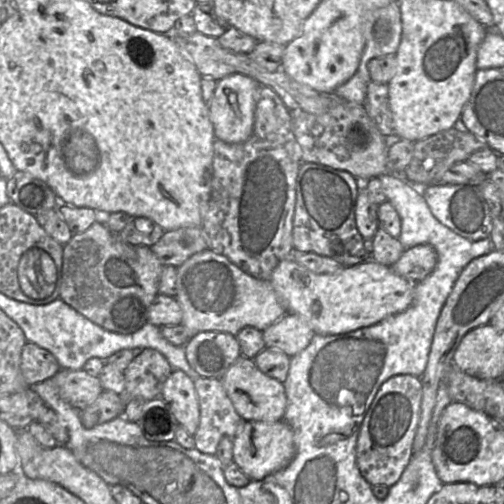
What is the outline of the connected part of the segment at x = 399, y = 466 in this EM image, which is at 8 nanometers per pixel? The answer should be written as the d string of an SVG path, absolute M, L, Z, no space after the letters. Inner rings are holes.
M395 375L378 390L363 420L356 445L358 468L372 486L382 484L391 487L400 479L413 454L421 401L421 378L413 375Z

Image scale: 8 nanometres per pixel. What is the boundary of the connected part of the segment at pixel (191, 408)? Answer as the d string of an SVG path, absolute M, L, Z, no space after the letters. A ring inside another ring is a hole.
M175 369L165 381L160 397L169 405L179 425L194 435L200 423L194 381L184 371Z

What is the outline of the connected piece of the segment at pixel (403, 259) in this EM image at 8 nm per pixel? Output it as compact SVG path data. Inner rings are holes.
M420 244L405 249L401 257L391 267L403 278L419 282L426 278L435 268L438 254L429 244Z

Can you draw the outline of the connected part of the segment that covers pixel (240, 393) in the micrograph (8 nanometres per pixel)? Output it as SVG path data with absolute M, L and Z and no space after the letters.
M241 355L220 379L243 420L264 422L283 420L287 408L284 383L263 373L253 359Z

